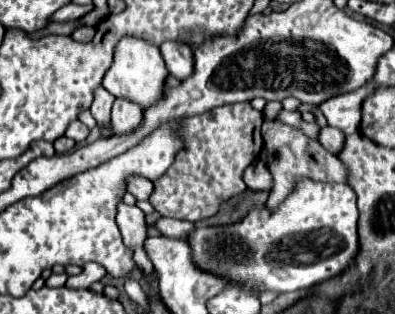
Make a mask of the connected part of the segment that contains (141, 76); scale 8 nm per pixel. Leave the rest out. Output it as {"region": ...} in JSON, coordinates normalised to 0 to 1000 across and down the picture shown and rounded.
{"region":[[[314,118],[314,131],[304,131],[304,143],[294,150],[284,220],[273,220],[273,239],[263,245],[258,271],[289,309],[324,315],[370,354],[375,341],[395,334],[415,309],[420,245],[425,245],[425,220],[405,156],[395,156],[390,143],[375,143],[375,131],[354,131],[344,118]]]}

